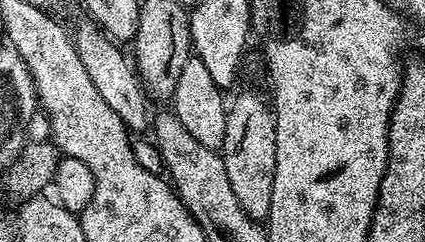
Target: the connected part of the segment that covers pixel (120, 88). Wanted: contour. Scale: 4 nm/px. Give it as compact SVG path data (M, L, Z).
M85 23L73 34L74 46L80 55L80 63L84 63L84 71L88 71L88 79L96 83L96 91L120 115L120 119L126 124L127 129L137 131L137 129L149 130L152 125L152 108L146 102L148 98L147 90L140 80L140 74L132 64L131 58L121 53L119 46L111 38L107 37L97 25Z

